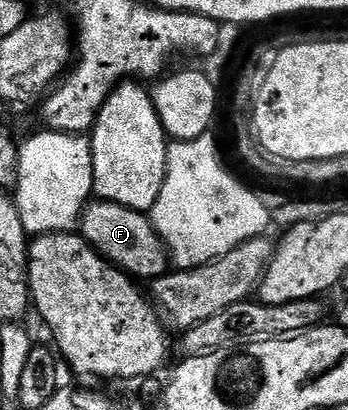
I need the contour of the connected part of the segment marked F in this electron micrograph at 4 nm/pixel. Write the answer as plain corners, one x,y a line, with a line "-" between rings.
91,201
82,211
80,233
107,262
126,271
135,280
159,278
167,273
171,265
172,259
166,243
154,231
154,223
143,211
129,210
128,207
115,202

